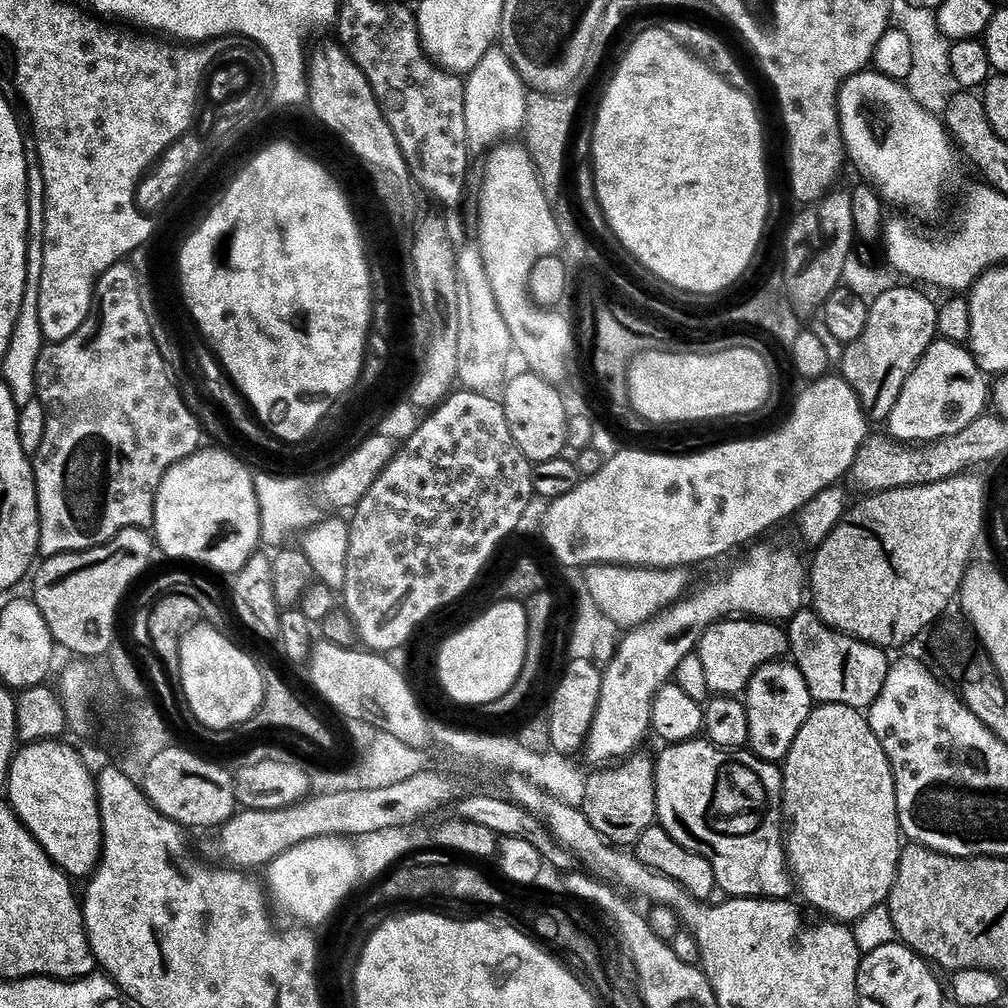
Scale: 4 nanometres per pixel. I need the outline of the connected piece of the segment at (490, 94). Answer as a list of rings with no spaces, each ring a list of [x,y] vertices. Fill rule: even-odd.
[[[493,46],[478,62],[474,71],[467,73],[464,85],[466,98],[466,134],[473,153],[484,152],[519,137],[524,130],[529,89],[503,47]]]

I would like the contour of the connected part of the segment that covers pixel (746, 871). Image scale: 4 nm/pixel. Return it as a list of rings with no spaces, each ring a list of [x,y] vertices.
[[[697,738],[695,740],[686,740],[683,744],[668,744],[667,747],[665,747],[665,752],[661,754],[660,757],[656,756],[654,760],[655,765],[655,778],[656,778],[656,796],[657,796],[657,812],[656,815],[658,817],[658,824],[659,827],[666,829],[669,834],[671,834],[677,842],[679,842],[682,846],[686,846],[686,850],[690,850],[694,854],[698,854],[702,858],[706,858],[706,862],[710,862],[710,866],[714,866],[714,878],[716,879],[716,884],[720,887],[722,887],[723,890],[725,890],[725,894],[729,896],[730,898],[767,898],[770,900],[783,900],[785,897],[787,897],[789,894],[788,891],[793,891],[794,888],[794,880],[793,877],[790,875],[789,869],[786,867],[786,844],[785,841],[782,839],[782,820],[779,815],[776,816],[764,816],[760,820],[760,825],[757,826],[757,828],[752,828],[749,830],[749,832],[740,832],[740,824],[738,821],[735,820],[734,817],[732,817],[732,811],[735,810],[736,804],[740,804],[745,800],[748,804],[776,804],[779,805],[781,803],[783,794],[784,794],[784,773],[781,771],[779,767],[773,761],[771,760],[762,760],[759,756],[753,754],[751,751],[748,750],[737,750],[734,752],[725,752],[722,748],[715,748],[714,745],[709,744],[707,739],[704,738]]]

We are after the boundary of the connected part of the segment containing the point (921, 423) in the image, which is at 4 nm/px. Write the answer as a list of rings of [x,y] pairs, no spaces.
[[[937,338],[933,344],[926,350],[926,354],[918,362],[918,366],[910,374],[910,378],[906,378],[906,382],[902,386],[902,394],[898,394],[898,402],[894,402],[894,410],[888,415],[886,421],[886,427],[889,428],[891,439],[896,442],[903,442],[908,446],[923,446],[930,444],[934,440],[947,440],[949,436],[958,434],[962,430],[966,430],[966,426],[970,426],[970,422],[974,422],[979,416],[985,415],[987,404],[990,404],[990,380],[978,365],[976,365],[976,359],[973,358],[971,351],[965,345],[955,344],[949,340],[942,340]]]

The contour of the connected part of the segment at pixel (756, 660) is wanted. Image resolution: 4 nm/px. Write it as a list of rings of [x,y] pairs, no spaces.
[[[729,618],[711,625],[699,640],[696,651],[705,668],[706,684],[713,695],[741,695],[745,693],[754,673],[762,666],[781,659],[789,651],[787,631],[777,623],[752,618]]]

